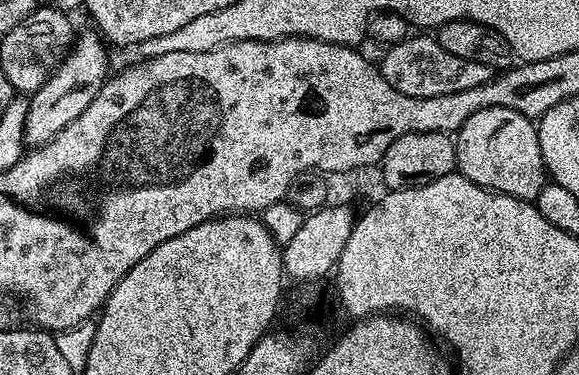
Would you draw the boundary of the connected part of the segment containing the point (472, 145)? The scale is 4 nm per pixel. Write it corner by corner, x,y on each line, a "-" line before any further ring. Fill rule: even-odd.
505,106
477,110
477,114
472,114
465,126
454,133
453,139
459,175
469,178
469,182
477,182
477,186
534,202
548,183
536,121
525,114
517,114
517,110
505,110

